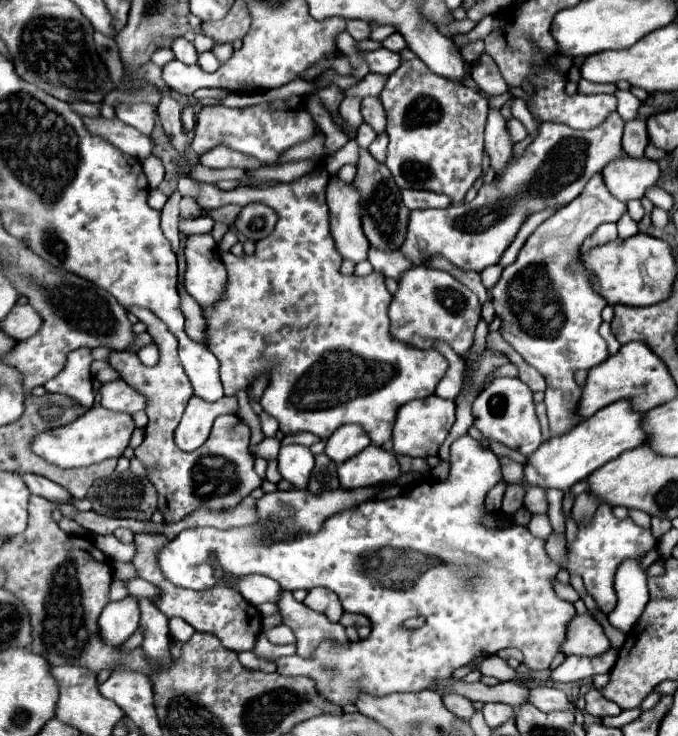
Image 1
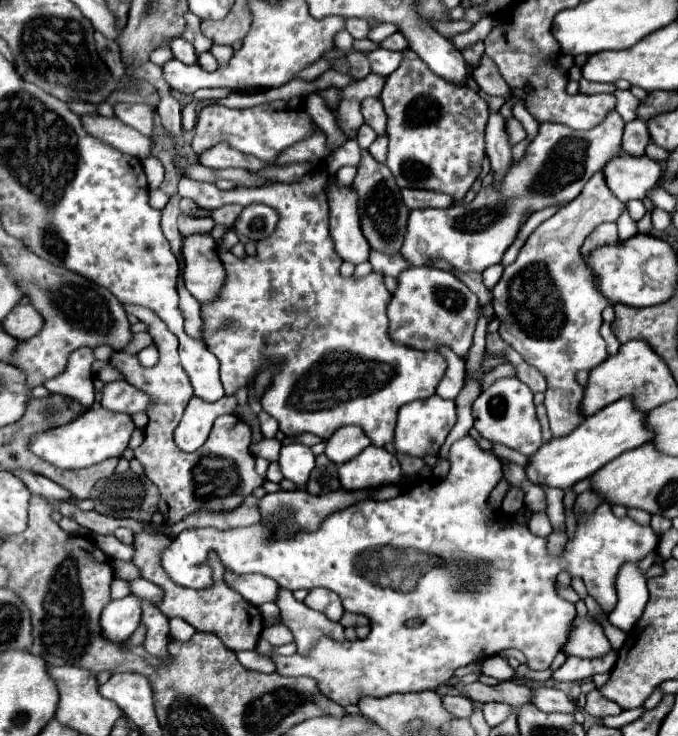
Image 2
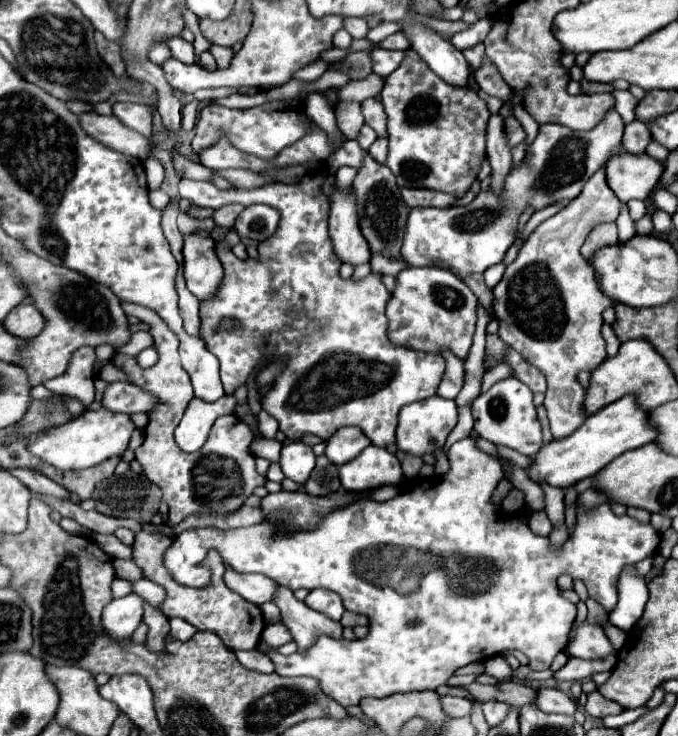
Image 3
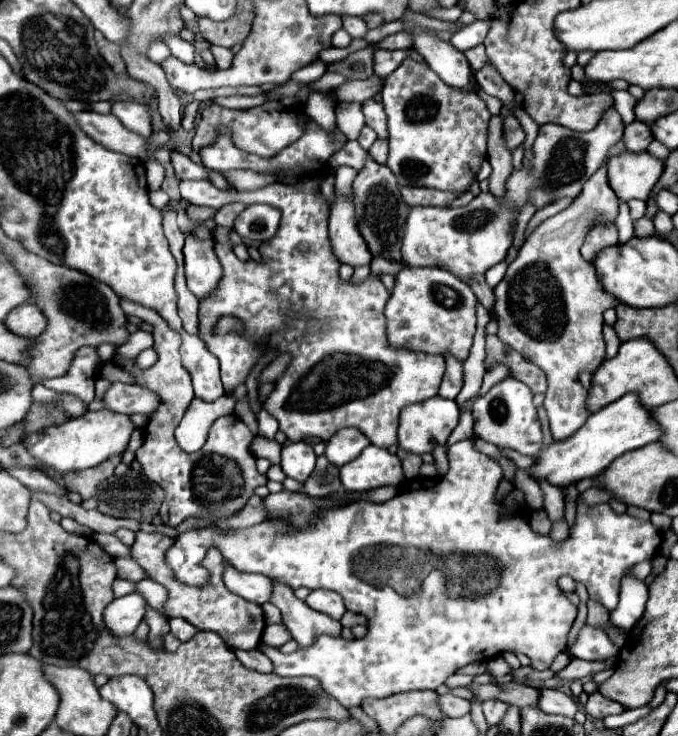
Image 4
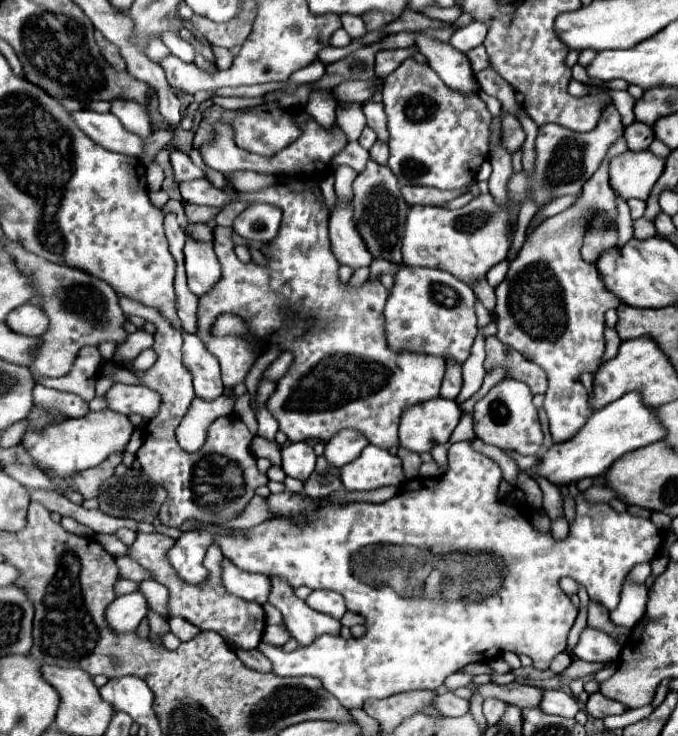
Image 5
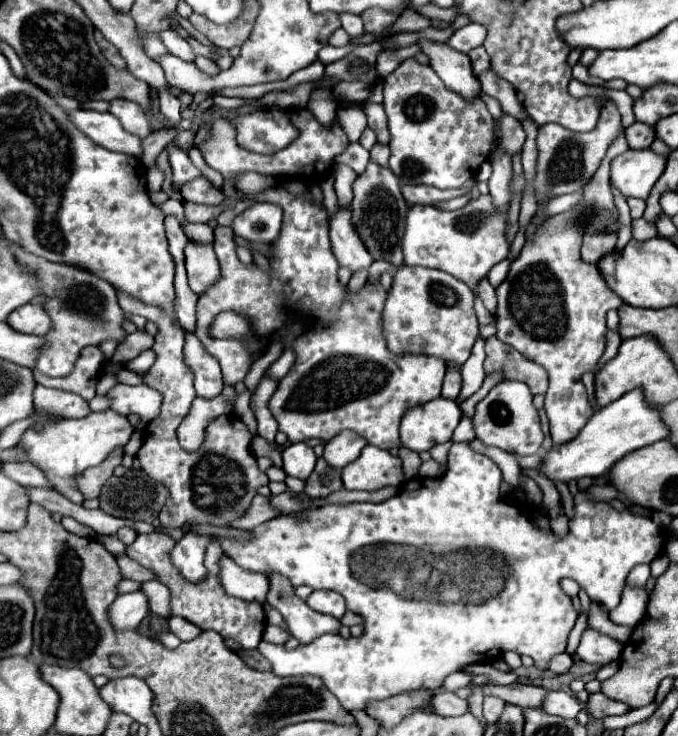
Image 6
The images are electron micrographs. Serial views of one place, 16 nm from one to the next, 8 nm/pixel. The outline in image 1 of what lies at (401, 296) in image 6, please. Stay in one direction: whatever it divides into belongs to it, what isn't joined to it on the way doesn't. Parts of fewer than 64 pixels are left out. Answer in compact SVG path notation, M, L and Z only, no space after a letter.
M414 266L400 278L400 288L392 298L388 316L392 320L392 336L416 348L432 348L434 340L448 342L456 354L464 354L472 342L482 306L474 292L442 270Z

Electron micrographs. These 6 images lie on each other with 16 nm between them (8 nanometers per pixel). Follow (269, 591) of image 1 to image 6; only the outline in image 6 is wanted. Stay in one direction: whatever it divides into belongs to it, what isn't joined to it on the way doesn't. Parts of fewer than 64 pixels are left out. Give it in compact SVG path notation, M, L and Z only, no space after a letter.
M222 556L220 560L220 580L224 590L228 594L248 600L248 602L266 602L268 596L268 576L266 574L256 574L256 572L246 572L240 566L232 564L230 558Z

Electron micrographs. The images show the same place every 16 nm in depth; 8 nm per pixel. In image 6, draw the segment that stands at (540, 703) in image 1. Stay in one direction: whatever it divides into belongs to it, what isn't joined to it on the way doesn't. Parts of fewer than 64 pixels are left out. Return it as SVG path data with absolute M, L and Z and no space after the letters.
M550 690L548 696L544 698L542 710L548 712L548 714L562 716L562 718L576 718L576 714L580 712L580 704L572 694L566 694L566 692L560 692L560 690L558 692Z

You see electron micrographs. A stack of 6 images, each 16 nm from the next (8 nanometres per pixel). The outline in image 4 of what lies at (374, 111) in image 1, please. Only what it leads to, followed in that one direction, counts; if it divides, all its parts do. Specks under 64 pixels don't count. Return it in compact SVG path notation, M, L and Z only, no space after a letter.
M374 98L364 100L362 112L366 116L366 124L378 134L378 138L388 138L388 132L386 132L386 112L384 112L382 104L376 102Z

